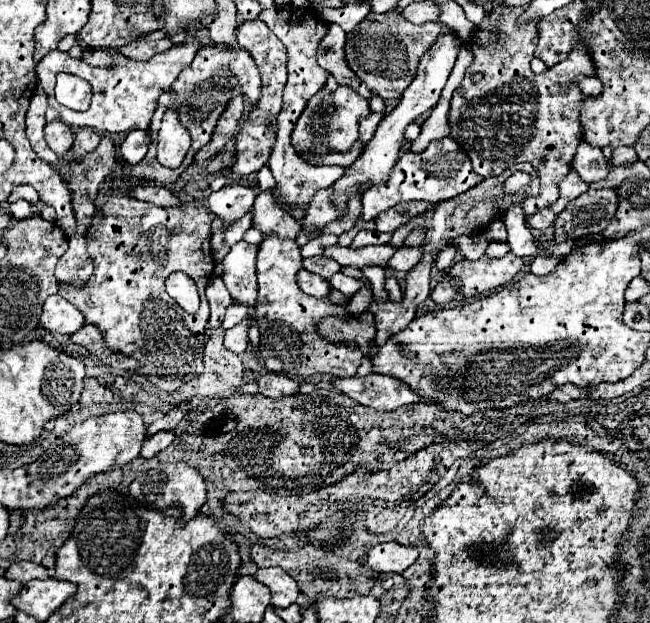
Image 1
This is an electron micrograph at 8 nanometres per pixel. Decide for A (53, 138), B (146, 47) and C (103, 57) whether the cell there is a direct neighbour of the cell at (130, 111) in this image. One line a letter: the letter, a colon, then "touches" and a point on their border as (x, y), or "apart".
A: touches (63, 122)
B: touches (142, 60)
C: touches (100, 66)

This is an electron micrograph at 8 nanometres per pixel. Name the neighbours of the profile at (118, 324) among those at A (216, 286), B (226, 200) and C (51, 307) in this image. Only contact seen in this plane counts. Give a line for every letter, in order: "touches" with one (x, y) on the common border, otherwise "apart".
A: touches (207, 299)
B: touches (210, 213)
C: touches (73, 305)

